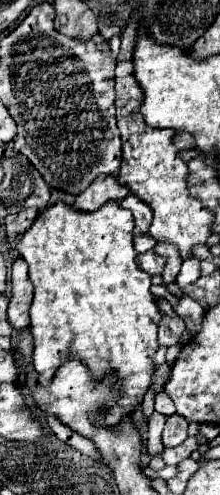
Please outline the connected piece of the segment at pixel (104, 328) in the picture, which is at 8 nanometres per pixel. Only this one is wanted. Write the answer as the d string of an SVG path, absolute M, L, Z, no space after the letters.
M58 201L42 211L30 225L30 229L20 235L18 251L22 259L28 263L30 279L34 283L34 299L30 305L30 327L34 335L34 369L38 373L38 381L48 385L54 377L56 367L64 357L82 359L92 371L94 379L104 377L108 371L118 371L122 385L122 399L114 409L96 417L98 425L114 427L118 425L124 413L132 413L136 405L142 401L150 377L152 377L152 357L158 349L156 329L160 323L160 313L156 307L156 299L150 291L150 275L144 273L136 263L136 251L132 243L132 213L122 209L116 201L102 205L98 211L86 213L78 211L72 205Z

